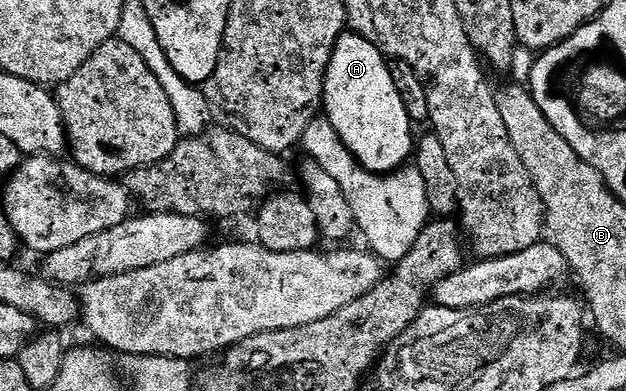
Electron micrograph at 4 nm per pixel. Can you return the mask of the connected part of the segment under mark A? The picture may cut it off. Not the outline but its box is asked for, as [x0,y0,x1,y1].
[322,31,414,153]

